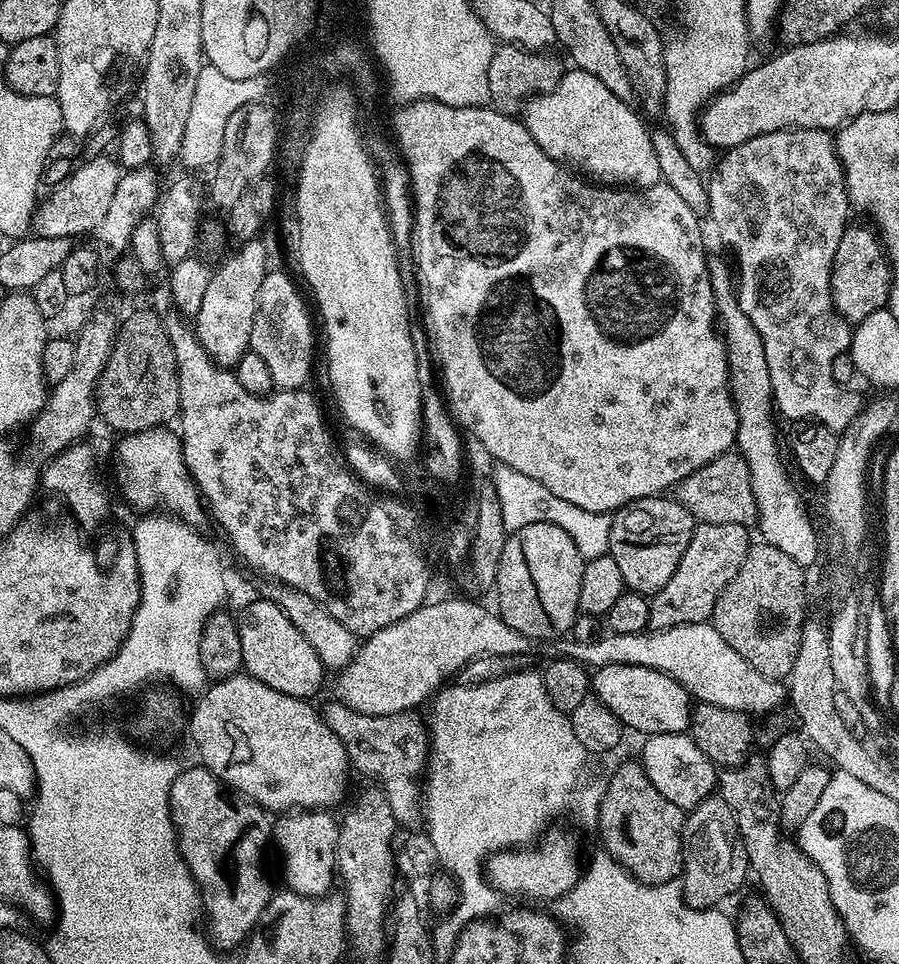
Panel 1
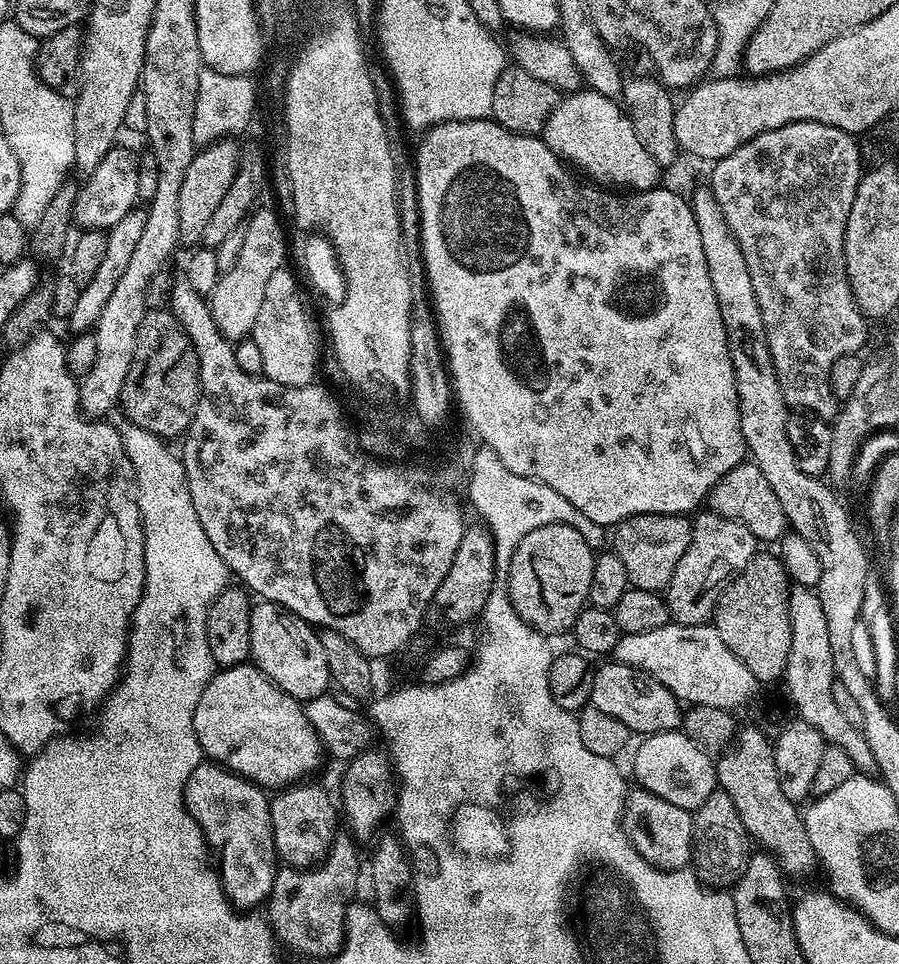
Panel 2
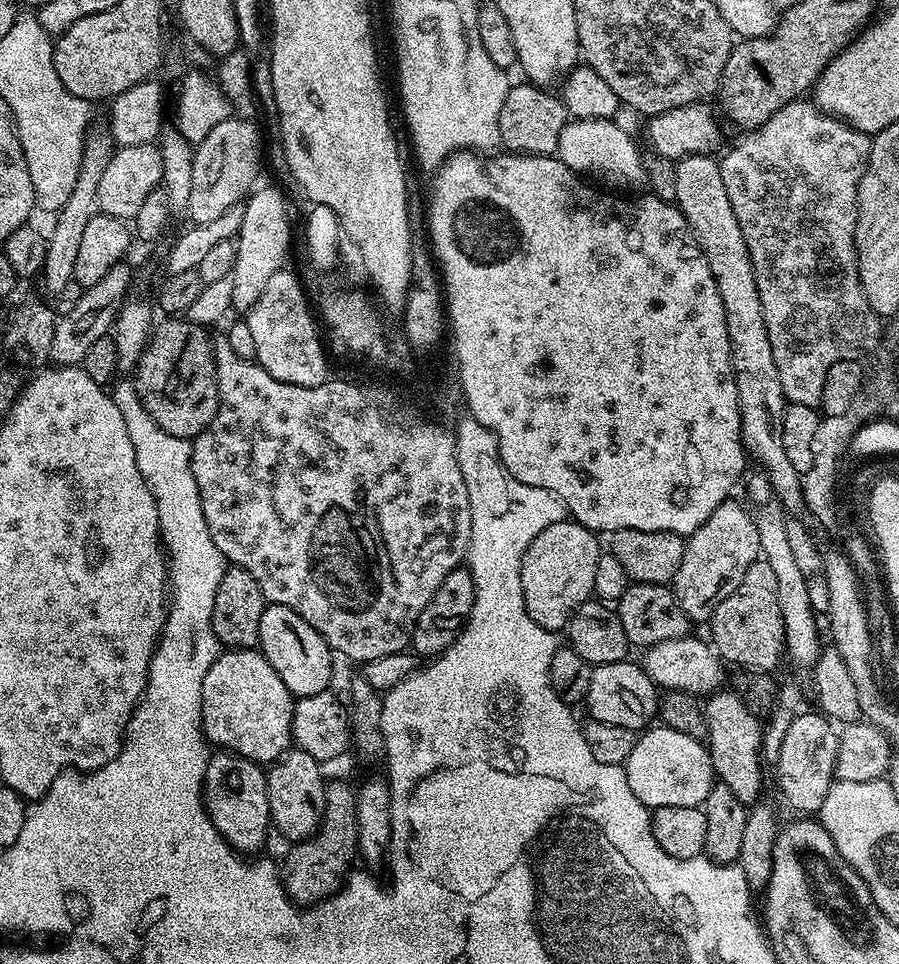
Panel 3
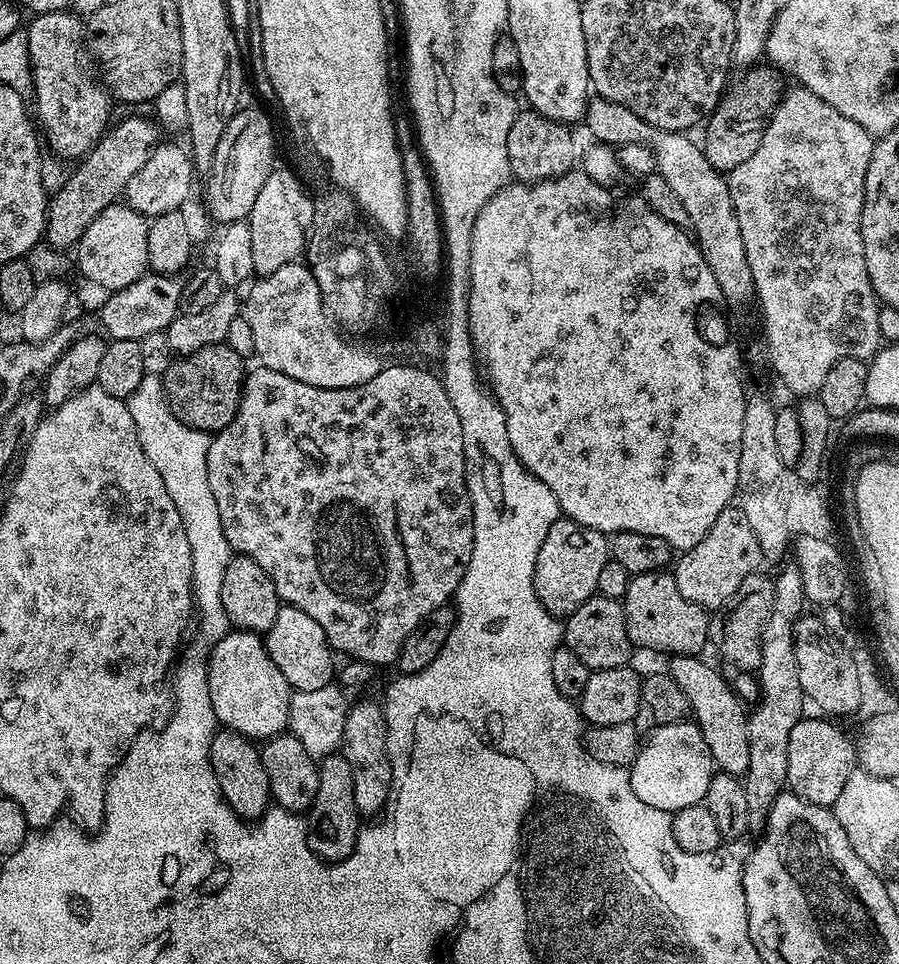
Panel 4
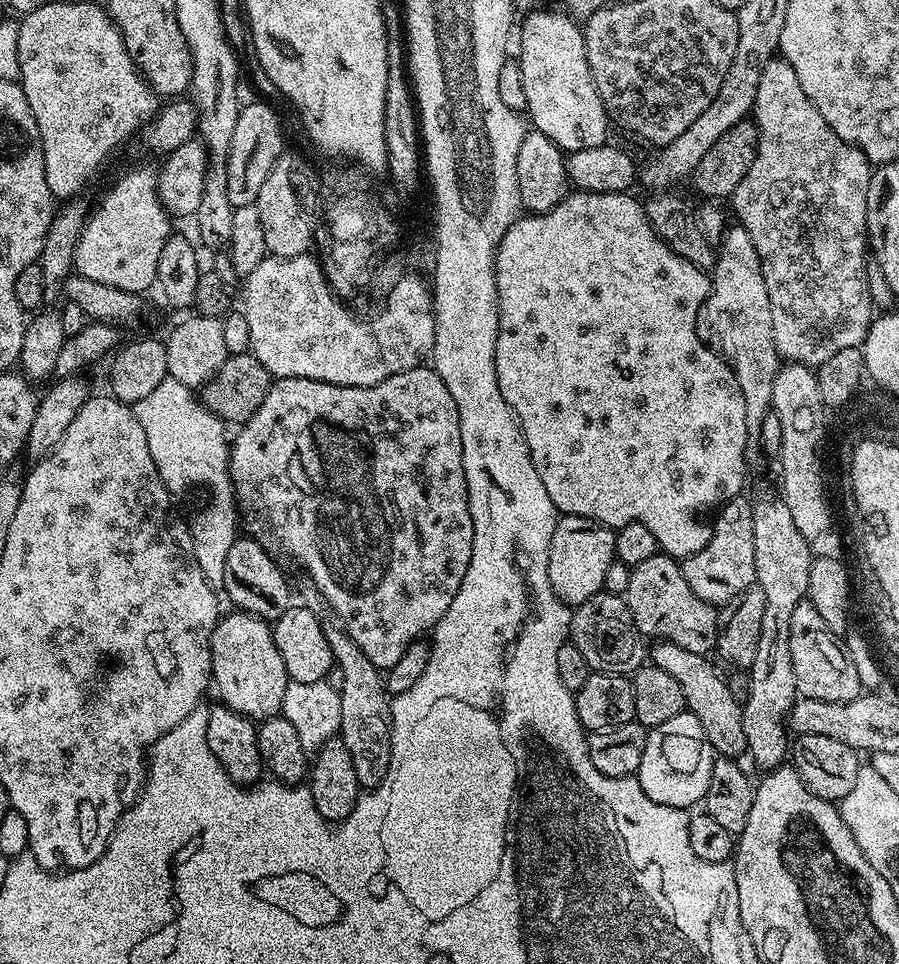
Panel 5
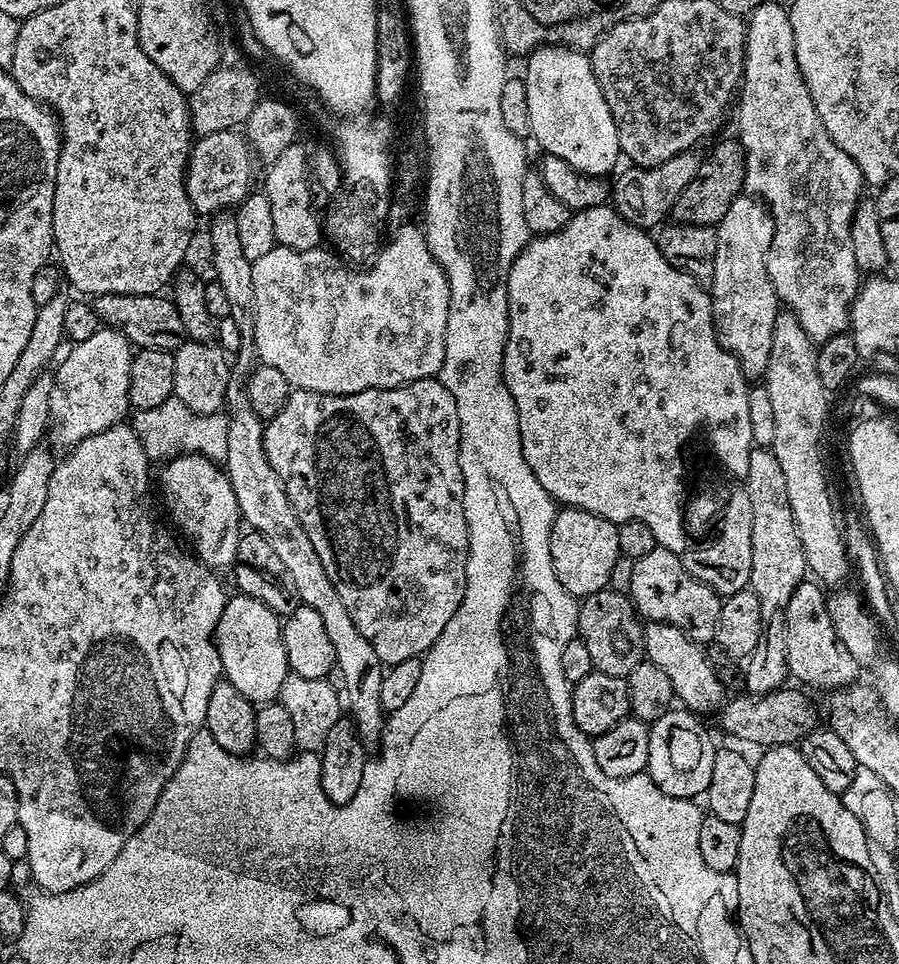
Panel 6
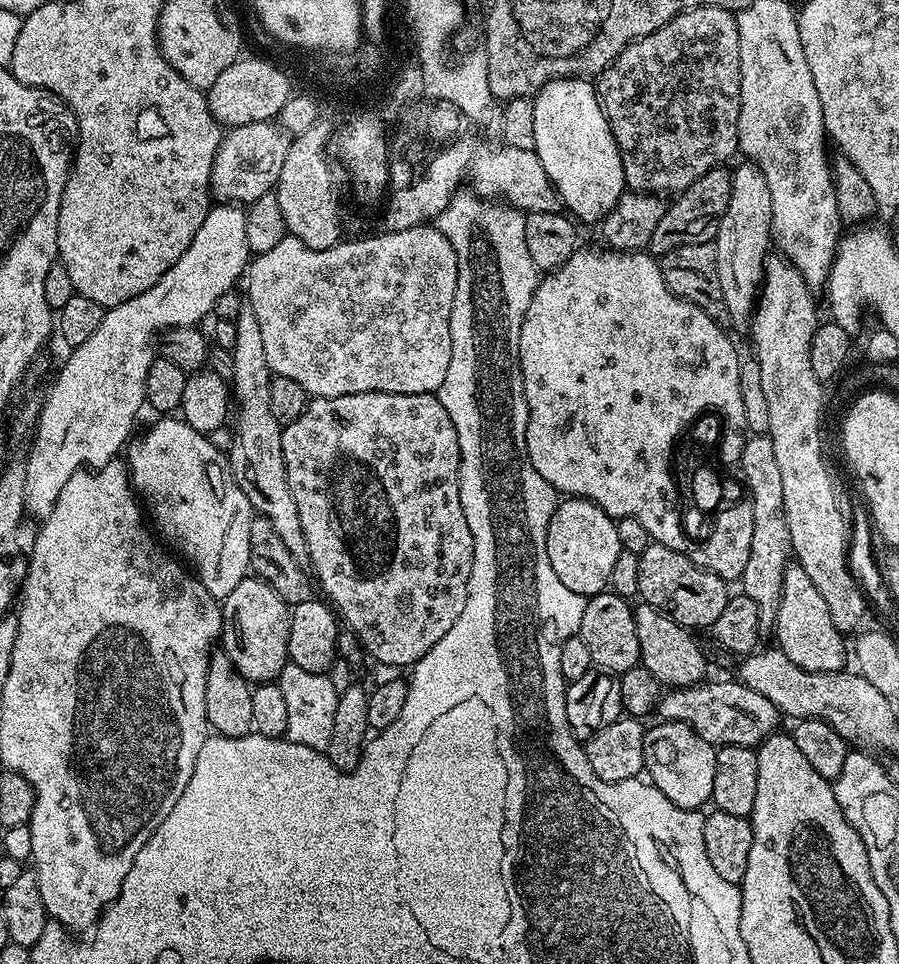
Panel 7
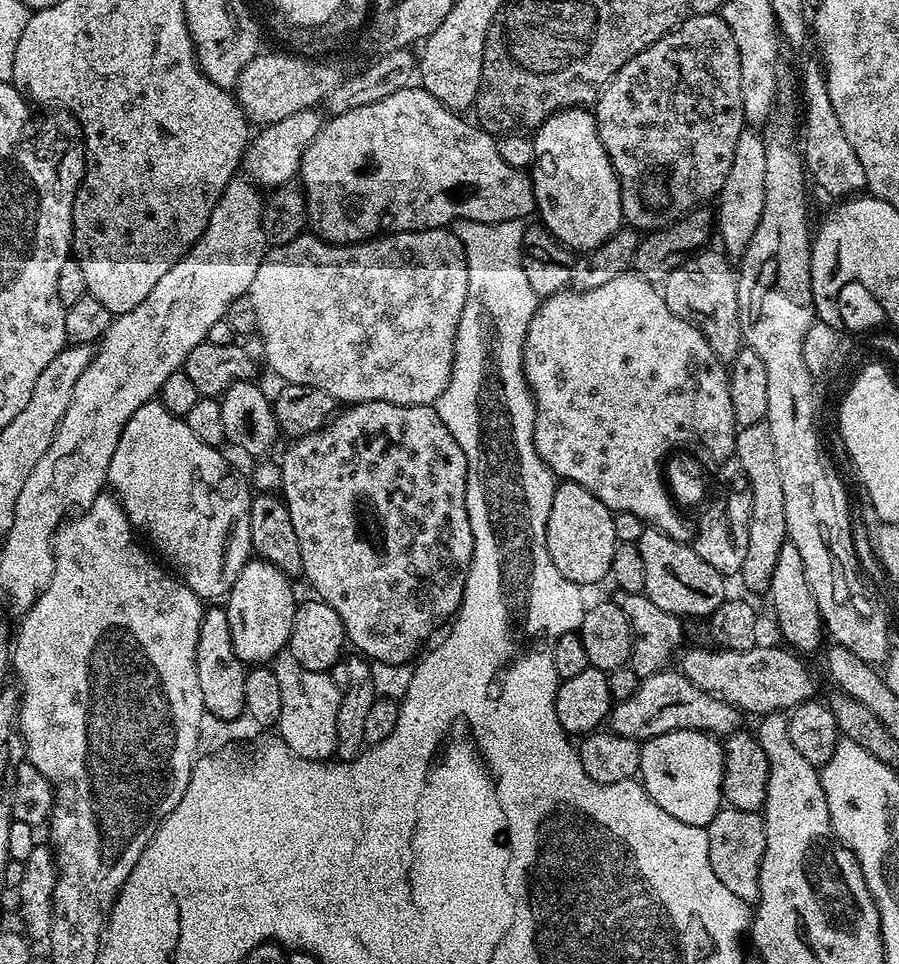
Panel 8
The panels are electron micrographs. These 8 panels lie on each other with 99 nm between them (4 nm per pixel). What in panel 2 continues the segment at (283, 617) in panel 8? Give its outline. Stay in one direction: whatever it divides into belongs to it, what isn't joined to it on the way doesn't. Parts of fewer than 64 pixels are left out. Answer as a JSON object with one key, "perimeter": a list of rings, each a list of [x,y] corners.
{"perimeter":[[[251,662],[220,668],[213,675],[206,690],[202,690],[202,698],[198,698],[198,706],[194,710],[194,734],[200,743],[201,753],[209,761],[253,780],[265,790],[279,790],[311,777],[308,775],[319,766],[320,756],[325,755],[316,731],[310,726],[305,705],[282,691]]]}

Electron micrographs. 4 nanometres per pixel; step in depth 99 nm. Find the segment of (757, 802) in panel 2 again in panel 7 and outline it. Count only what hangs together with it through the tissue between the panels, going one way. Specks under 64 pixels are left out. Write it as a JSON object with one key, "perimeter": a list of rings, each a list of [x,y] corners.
{"perimeter":[[[640,602],[634,608],[634,630],[638,630],[640,643],[640,664],[654,674],[661,685],[673,688],[689,688],[691,684],[701,683],[710,672],[710,665],[700,649],[700,640],[689,629],[682,627],[665,612],[654,606]]]}

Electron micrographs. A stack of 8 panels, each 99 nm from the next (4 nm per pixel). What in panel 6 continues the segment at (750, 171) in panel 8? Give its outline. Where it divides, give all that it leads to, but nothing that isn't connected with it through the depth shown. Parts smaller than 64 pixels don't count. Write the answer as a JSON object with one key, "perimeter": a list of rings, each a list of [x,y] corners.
{"perimeter":[[[742,194],[730,202],[730,210],[726,210],[715,229],[718,250],[714,254],[710,295],[716,338],[736,359],[744,379],[756,382],[766,374],[766,366],[770,366],[774,322],[782,311],[766,270],[766,258],[774,236],[774,222],[763,200],[751,194]]]}

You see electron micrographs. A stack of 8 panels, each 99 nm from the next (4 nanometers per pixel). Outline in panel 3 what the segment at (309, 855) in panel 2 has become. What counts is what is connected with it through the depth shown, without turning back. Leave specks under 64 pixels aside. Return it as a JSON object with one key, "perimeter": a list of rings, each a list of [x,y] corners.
{"perimeter":[[[293,747],[284,753],[275,764],[267,769],[268,815],[273,829],[276,828],[288,839],[288,842],[299,842],[310,838],[322,822],[326,806],[326,779],[320,773],[321,761],[315,760],[301,748]]]}

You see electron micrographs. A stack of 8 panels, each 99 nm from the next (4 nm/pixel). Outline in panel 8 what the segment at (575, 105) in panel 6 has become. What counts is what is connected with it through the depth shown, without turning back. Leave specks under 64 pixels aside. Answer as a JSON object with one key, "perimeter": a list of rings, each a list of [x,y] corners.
{"perimeter":[[[587,107],[556,112],[535,129],[532,189],[539,223],[573,253],[587,254],[620,231],[624,211],[620,205],[620,180],[600,141],[596,117]]]}

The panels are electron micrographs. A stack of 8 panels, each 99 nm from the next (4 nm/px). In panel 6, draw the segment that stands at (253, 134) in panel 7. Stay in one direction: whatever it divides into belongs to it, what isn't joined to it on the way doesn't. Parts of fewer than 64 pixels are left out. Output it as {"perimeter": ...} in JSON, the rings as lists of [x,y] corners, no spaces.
{"perimeter":[[[235,131],[215,132],[199,137],[188,154],[188,170],[184,173],[186,194],[197,217],[208,218],[213,214],[238,206],[253,191],[252,160],[254,153],[247,139]]]}

